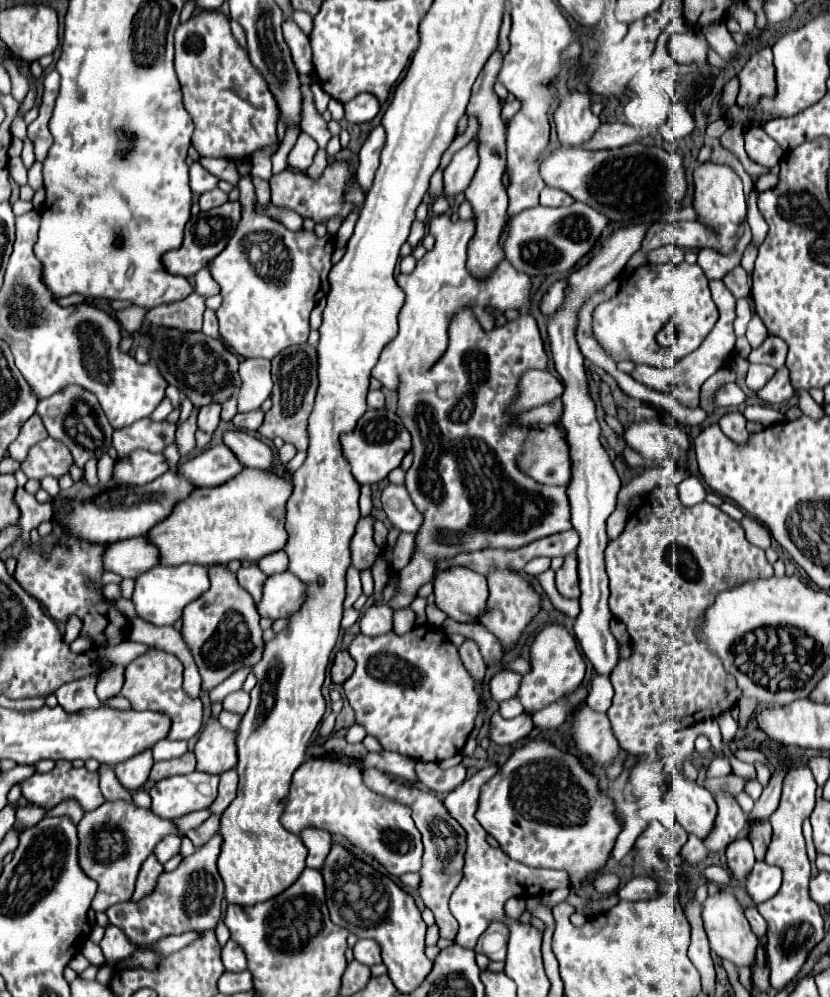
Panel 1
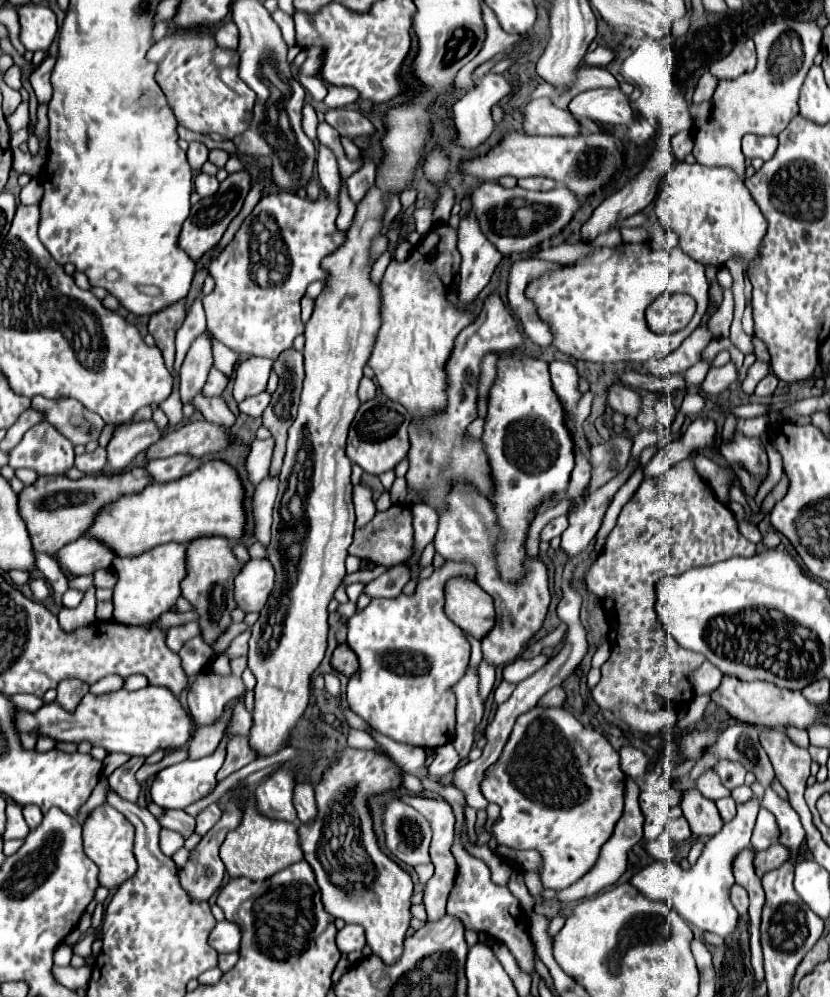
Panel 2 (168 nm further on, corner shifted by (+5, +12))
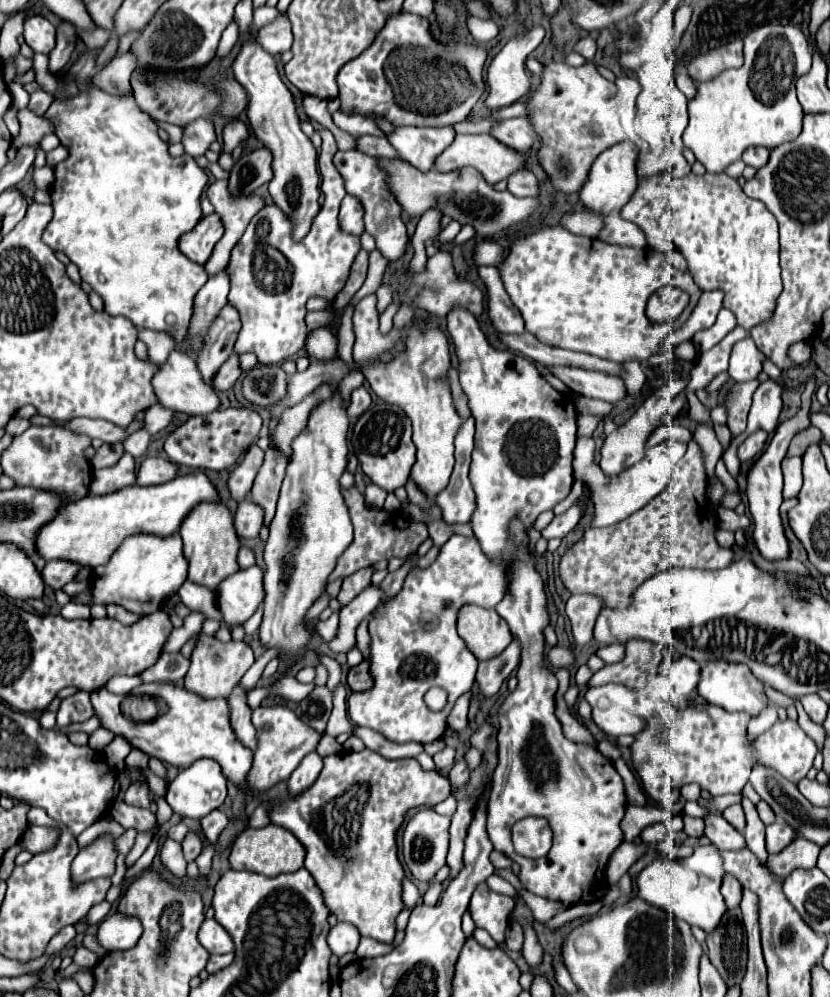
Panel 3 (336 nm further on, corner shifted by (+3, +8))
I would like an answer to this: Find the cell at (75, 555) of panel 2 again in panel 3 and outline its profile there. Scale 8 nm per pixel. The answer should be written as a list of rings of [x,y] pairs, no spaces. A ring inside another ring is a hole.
[[[50,559],[42,569],[42,579],[52,589],[62,589],[66,583],[74,581],[82,569],[90,569],[90,567],[82,567],[66,559]]]

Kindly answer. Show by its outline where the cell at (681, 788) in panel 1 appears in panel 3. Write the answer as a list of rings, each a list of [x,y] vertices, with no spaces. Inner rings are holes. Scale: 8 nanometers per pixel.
[[[706,815],[704,817],[704,835],[718,847],[718,849],[740,849],[744,847],[744,837],[738,833],[726,819],[720,815]]]

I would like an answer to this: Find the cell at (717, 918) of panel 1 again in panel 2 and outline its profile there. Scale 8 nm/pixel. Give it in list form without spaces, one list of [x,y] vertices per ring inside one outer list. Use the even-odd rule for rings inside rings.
[[[756,799],[738,805],[738,815],[732,821],[724,823],[718,835],[706,841],[702,855],[690,869],[682,869],[674,861],[654,861],[646,865],[642,871],[638,871],[630,879],[630,883],[648,899],[660,899],[670,903],[684,921],[698,927],[700,931],[712,931],[720,937],[730,935],[738,923],[738,913],[730,903],[730,887],[734,885],[732,863],[736,855],[750,845],[750,835],[756,823],[758,809],[760,805]]]

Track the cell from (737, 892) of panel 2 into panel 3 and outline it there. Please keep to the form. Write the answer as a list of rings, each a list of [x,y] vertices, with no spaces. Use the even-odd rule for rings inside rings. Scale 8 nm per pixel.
[[[726,875],[722,883],[722,895],[724,895],[728,909],[738,909],[742,901],[742,885],[738,883],[738,879],[734,879],[732,875]]]

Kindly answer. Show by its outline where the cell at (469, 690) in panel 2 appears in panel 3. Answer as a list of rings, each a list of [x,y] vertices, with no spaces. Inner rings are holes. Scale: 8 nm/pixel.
[[[460,759],[452,769],[450,769],[450,783],[466,783],[470,777],[470,769],[464,759]]]

